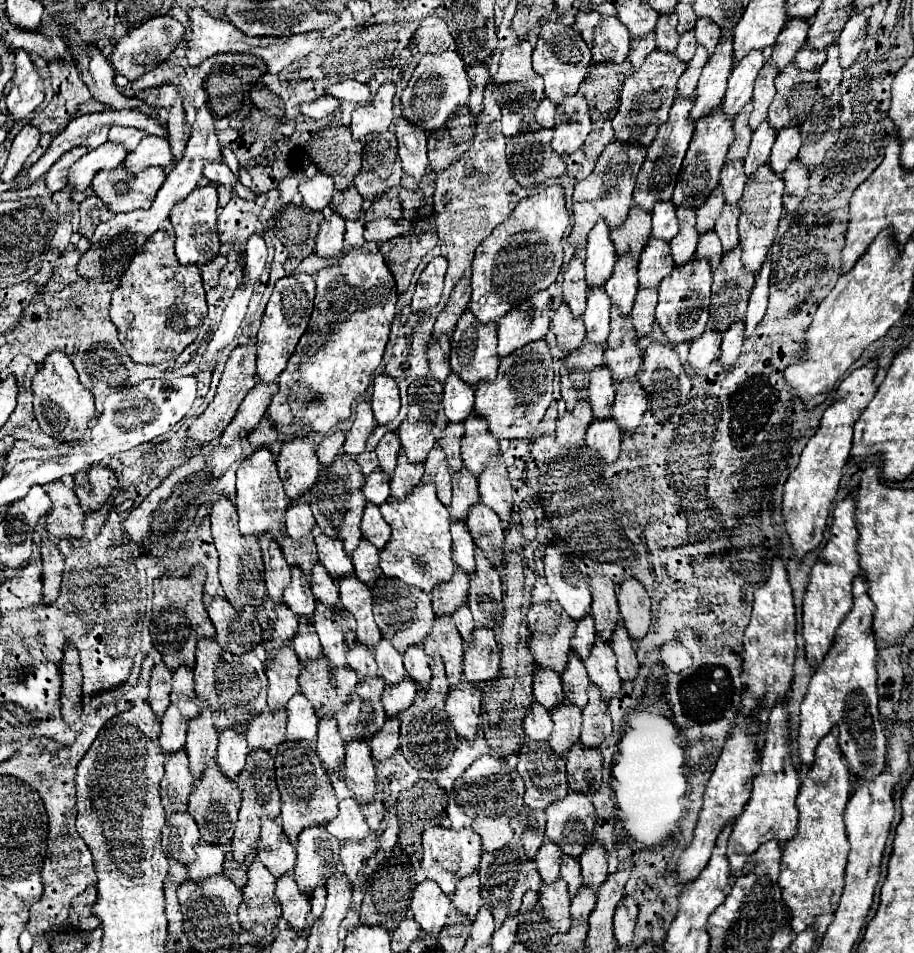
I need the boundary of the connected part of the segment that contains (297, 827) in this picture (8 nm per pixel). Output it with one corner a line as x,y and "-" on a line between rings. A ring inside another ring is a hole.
285,740
275,754
275,778
281,794
281,824
289,842
297,842
297,836
309,824
327,824
337,816
337,798
325,776
321,760
315,756
315,746
299,740

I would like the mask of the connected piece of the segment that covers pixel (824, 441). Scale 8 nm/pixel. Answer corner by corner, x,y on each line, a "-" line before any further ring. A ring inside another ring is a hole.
873,358
869,364
853,370
839,384
839,388
835,392
835,402
831,406
827,406
817,432
809,438
807,446
801,452
797,468
789,474
789,478
785,482
783,518
785,518
787,534
791,536
793,548
797,552
797,558
803,558
803,554
817,548
823,540
829,510
837,496
841,470
849,460
849,452
851,452
851,444
853,444
853,424
877,392
875,384
873,384
875,374
877,374
877,358

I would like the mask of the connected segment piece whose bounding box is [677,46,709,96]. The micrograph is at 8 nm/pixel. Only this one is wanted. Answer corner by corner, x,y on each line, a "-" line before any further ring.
703,46
697,48
693,60
687,64
687,70
683,72
683,76
679,78
679,84
677,84
677,96
691,96
695,94
695,88
697,88
697,80
699,80
699,74
701,74
701,68
705,66
705,62
709,60
709,54

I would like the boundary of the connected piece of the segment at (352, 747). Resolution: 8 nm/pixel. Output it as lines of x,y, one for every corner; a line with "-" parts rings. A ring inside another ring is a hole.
353,740
345,748
345,784
361,802
373,802
377,794
375,764
371,750
363,740

